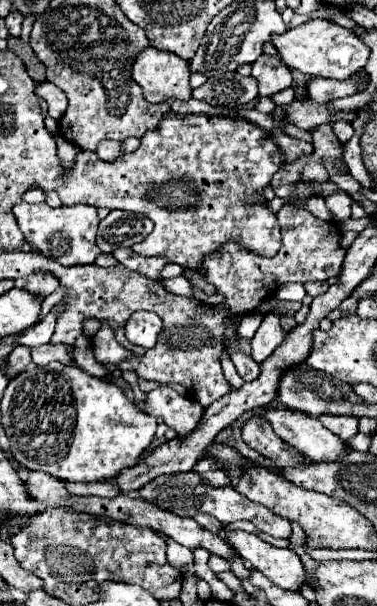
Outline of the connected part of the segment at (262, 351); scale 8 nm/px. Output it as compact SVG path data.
M270 312L262 318L258 332L252 338L252 358L256 362L264 362L274 350L284 342L286 332L280 326L280 316Z

